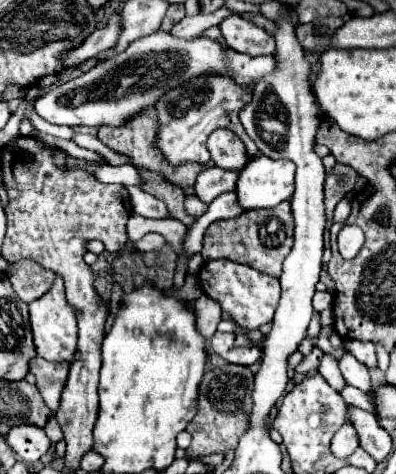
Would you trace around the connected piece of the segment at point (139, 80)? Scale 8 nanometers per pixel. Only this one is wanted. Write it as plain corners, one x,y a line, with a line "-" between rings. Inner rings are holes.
157,30
141,40
135,40
125,52
107,60
105,64
97,64
87,74
65,82
61,86
53,86
47,94
35,100
35,112
51,122
65,126
101,126
101,124
123,124
133,114
141,112
147,106
153,106
157,98
161,98
167,90
185,84
191,76
201,76
207,72
229,74
237,84
257,84
261,76
273,72
273,56
257,56
251,58
247,54
239,54
235,50
221,48
219,42
209,38
183,40
175,38
169,32
-
77,90
85,92
85,102
73,106
73,94

